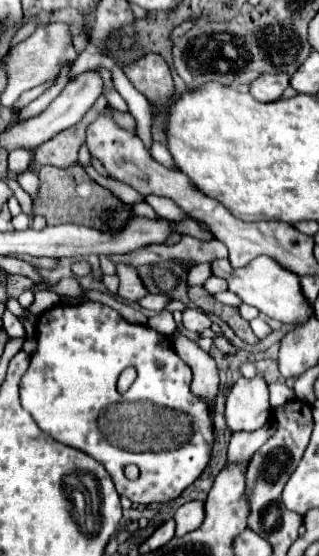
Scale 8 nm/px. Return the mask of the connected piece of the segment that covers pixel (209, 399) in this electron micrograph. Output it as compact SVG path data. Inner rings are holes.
M174 333L176 341L174 341L174 347L178 357L192 369L194 377L192 377L192 393L198 397L198 399L204 399L208 403L208 409L210 409L210 415L214 411L214 399L218 395L218 385L220 385L220 379L218 379L218 369L216 369L216 361L210 357L210 353L202 351L194 341Z

